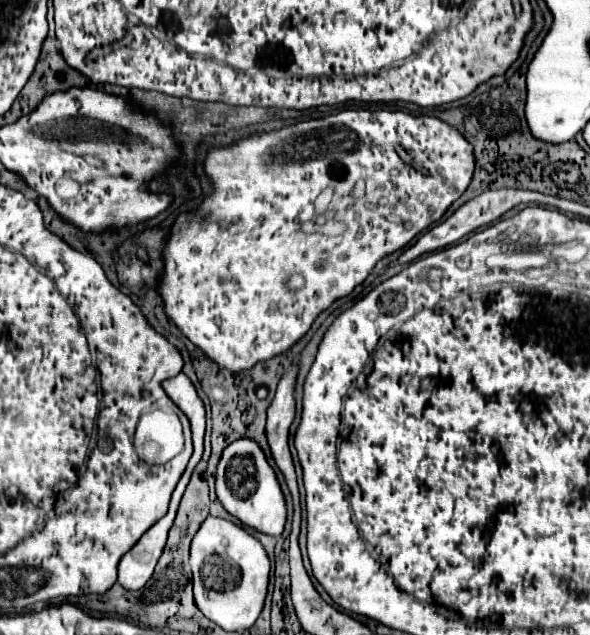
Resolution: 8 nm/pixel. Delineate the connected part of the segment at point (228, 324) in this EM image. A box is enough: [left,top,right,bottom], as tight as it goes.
[158,109,474,371]

